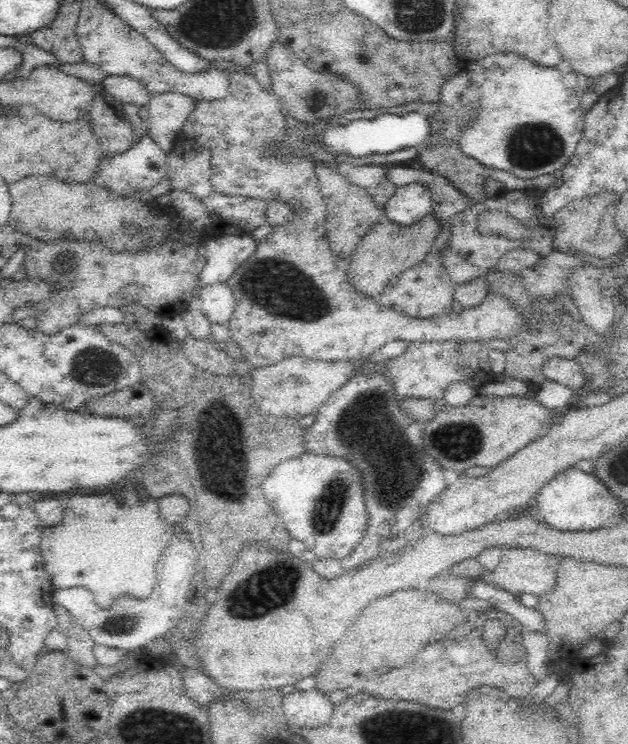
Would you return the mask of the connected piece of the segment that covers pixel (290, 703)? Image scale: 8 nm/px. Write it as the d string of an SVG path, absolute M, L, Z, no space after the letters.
M317 689L294 691L282 699L282 711L288 725L316 728L326 724L334 710L329 694Z

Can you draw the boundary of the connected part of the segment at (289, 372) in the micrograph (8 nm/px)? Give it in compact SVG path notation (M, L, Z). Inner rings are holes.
M294 355L276 364L256 367L251 376L251 395L258 406L267 413L281 417L303 417L314 414L342 384L346 384L358 372L368 368L372 355L358 360L337 360L334 362L316 360Z

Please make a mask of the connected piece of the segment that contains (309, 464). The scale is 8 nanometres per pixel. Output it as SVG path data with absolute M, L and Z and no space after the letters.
M306 452L286 459L275 466L260 488L290 538L303 542L315 556L342 560L354 552L354 548L362 540L362 536L368 528L368 522L370 522L370 513L366 511L366 505L364 505L362 478L358 467L354 467L344 457Z

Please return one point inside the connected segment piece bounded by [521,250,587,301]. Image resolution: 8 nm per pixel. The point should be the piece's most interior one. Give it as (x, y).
(546, 279)

